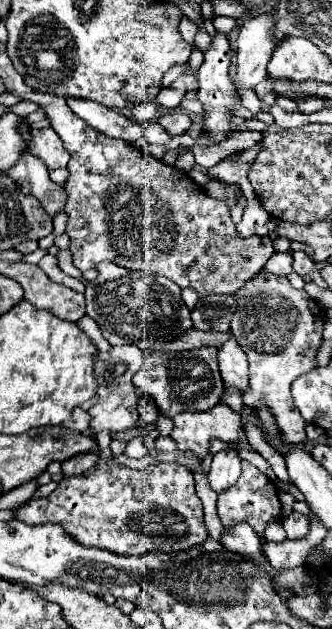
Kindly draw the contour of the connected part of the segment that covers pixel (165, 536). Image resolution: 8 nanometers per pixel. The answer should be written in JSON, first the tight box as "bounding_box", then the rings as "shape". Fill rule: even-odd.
{"bounding_box":[17,458,209,556],"shape":[[[99,458],[95,466],[81,476],[63,478],[57,488],[41,500],[31,500],[17,512],[17,520],[25,524],[61,524],[83,546],[97,546],[125,556],[147,552],[181,552],[201,544],[209,534],[203,522],[203,506],[195,494],[193,474],[181,464],[149,464],[143,470],[133,470],[117,464],[113,458]]]}

